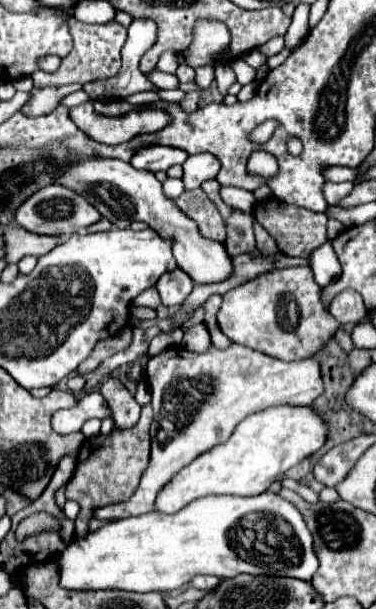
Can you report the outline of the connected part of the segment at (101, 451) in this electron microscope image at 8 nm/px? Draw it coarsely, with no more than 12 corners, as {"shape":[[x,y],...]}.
{"shape":[[152,405],[134,427],[84,441],[66,499],[92,513],[134,495],[150,457]]}

